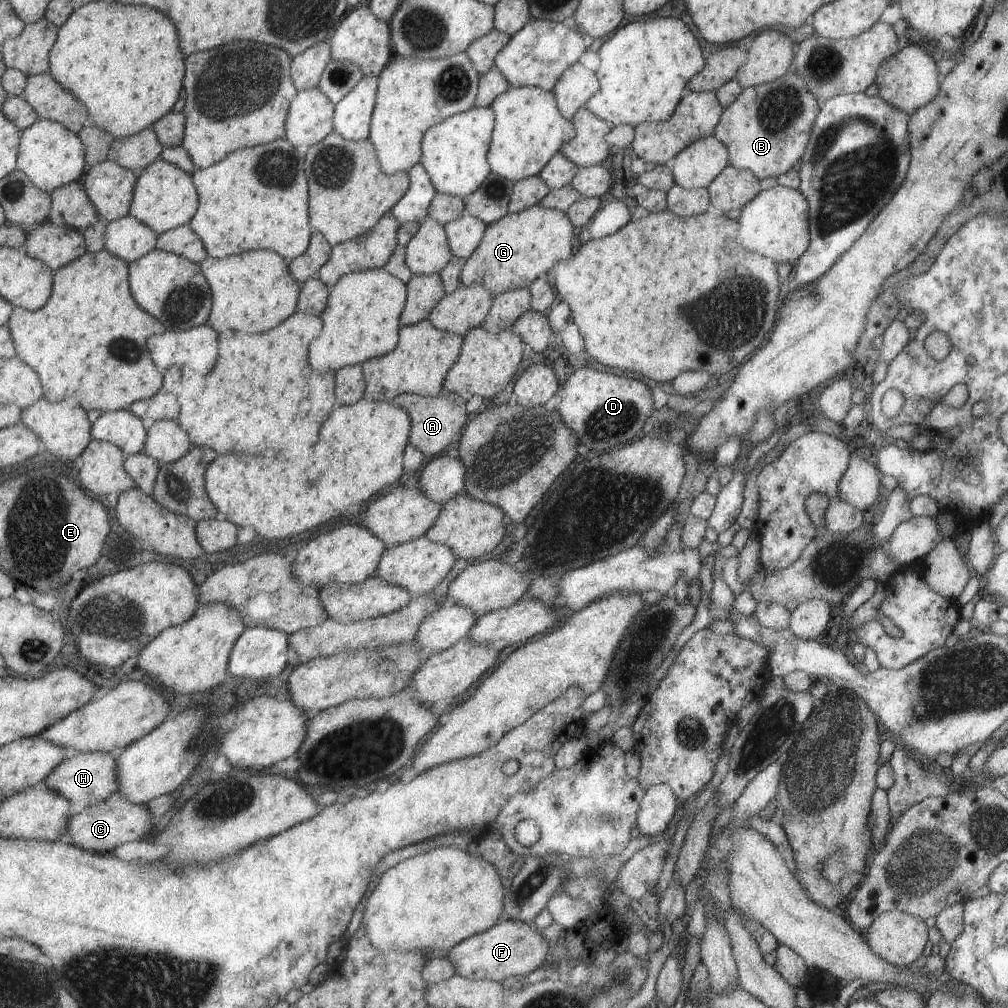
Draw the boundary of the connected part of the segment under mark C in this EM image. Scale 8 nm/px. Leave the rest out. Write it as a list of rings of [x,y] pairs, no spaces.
[[[113,791],[96,805],[87,806],[79,813],[71,814],[66,822],[64,841],[81,850],[96,853],[111,853],[124,842],[147,837],[153,818],[144,805],[133,805],[117,791]]]

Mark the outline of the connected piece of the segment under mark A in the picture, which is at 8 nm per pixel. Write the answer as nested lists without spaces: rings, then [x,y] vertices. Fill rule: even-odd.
[[[401,393],[395,395],[392,403],[407,411],[411,423],[408,444],[425,456],[433,456],[443,448],[449,448],[453,436],[461,433],[469,420],[465,411],[465,401],[458,394],[441,393],[436,397],[422,397],[413,393]]]

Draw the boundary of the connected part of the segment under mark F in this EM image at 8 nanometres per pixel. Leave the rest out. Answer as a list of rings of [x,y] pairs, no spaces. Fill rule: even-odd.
[[[499,920],[486,931],[458,942],[442,955],[448,958],[460,977],[501,982],[507,977],[524,976],[535,968],[541,968],[545,954],[547,942],[534,928],[519,921]]]

